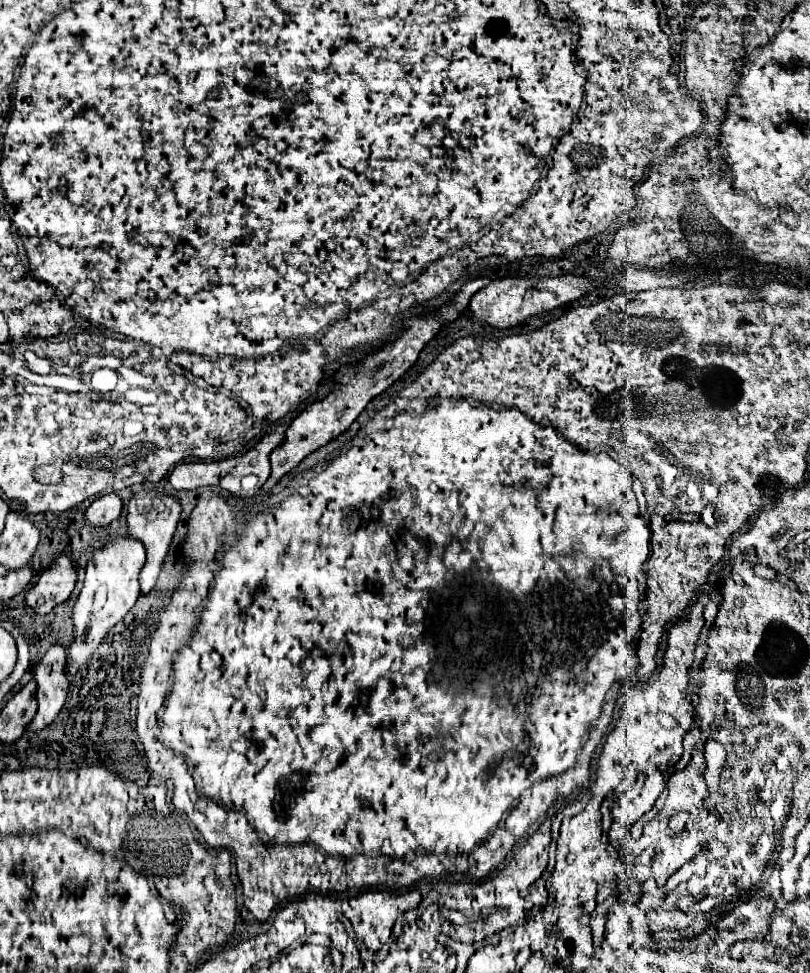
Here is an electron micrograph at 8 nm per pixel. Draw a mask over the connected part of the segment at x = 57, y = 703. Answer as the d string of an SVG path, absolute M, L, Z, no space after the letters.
M60 644L52 646L46 652L46 656L38 662L34 670L34 680L38 684L36 690L38 712L26 724L24 734L36 734L44 730L60 714L68 694L68 680L64 676L64 666L66 666L66 648Z

